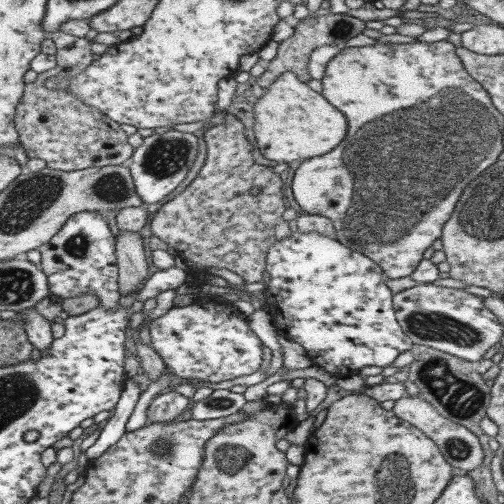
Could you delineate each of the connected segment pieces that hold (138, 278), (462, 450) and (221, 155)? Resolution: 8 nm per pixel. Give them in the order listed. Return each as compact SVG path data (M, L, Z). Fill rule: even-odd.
M120 231L115 240L119 292L128 296L128 293L136 292L136 286L148 276L144 240L139 231Z
M406 394L395 401L394 414L404 422L421 429L428 438L432 439L438 445L442 455L444 455L444 460L447 460L448 464L451 464L456 471L471 473L482 464L484 460L483 448L476 434L472 433L468 428L440 415L436 408L419 394L414 397L408 397Z
M226 114L224 124L206 131L204 140L207 158L197 177L179 196L164 204L150 222L150 230L162 242L174 248L182 258L193 262L187 276L205 276L206 266L228 268L241 276L245 282L260 282L266 268L268 249L276 241L282 240L292 232L283 212L287 209L282 192L283 182L272 167L257 164L252 159L253 146L244 135L244 126L232 114ZM252 188L260 190L256 196L250 194Z

